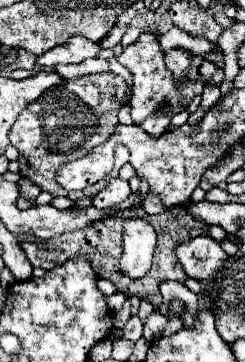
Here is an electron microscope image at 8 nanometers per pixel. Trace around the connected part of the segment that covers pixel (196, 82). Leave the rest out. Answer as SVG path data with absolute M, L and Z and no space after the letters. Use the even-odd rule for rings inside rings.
M142 33L136 43L128 45L124 49L124 53L118 57L118 61L134 77L134 95L140 93L140 97L132 97L132 101L130 101L130 113L132 113L134 123L142 123L152 113L162 113L162 111L170 113L170 115L176 115L178 111L184 111L196 95L202 95L202 91L206 87L204 77L176 79L164 63L164 51L160 49L158 37L152 35L152 33Z

